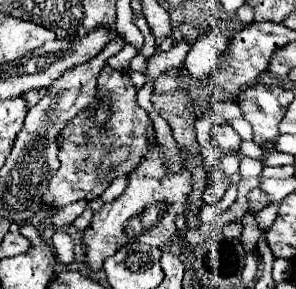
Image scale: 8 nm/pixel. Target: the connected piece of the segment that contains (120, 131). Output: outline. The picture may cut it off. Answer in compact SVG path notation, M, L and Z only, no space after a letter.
M106 66L98 76L98 98L102 94L110 96L110 100L112 100L112 116L110 116L104 132L94 126L90 110L80 112L72 120L72 124L68 124L62 132L62 166L60 166L60 172L56 172L54 178L50 180L46 196L42 196L43 204L50 208L64 208L82 198L88 198L88 200L98 198L104 192L104 184L98 180L98 168L102 164L104 154L116 150L122 144L126 148L130 148L130 156L124 162L124 174L128 174L132 168L138 166L138 162L146 154L148 146L154 142L152 120L148 118L148 112L138 106L136 88L126 72L122 74L122 72L116 72L110 66Z

